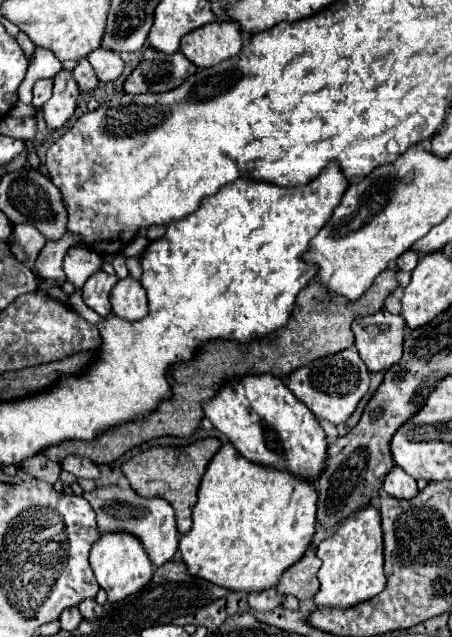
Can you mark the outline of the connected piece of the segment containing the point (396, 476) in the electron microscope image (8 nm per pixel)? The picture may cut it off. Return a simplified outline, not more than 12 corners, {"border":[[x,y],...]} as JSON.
{"border":[[394,467],[384,477],[382,491],[396,499],[412,499],[416,481]]}

